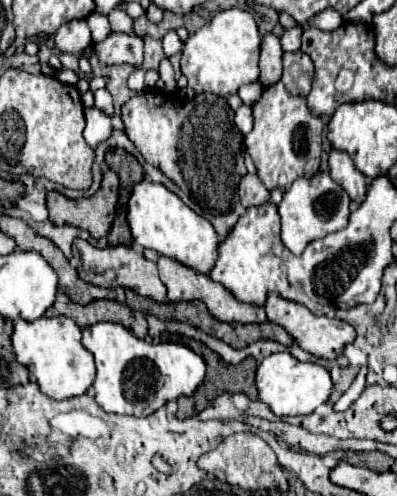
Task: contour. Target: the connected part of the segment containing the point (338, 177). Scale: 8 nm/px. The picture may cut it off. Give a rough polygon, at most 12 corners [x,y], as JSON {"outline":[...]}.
{"outline":[[332,149],[330,175],[352,201],[366,199],[366,177],[350,155]]}

